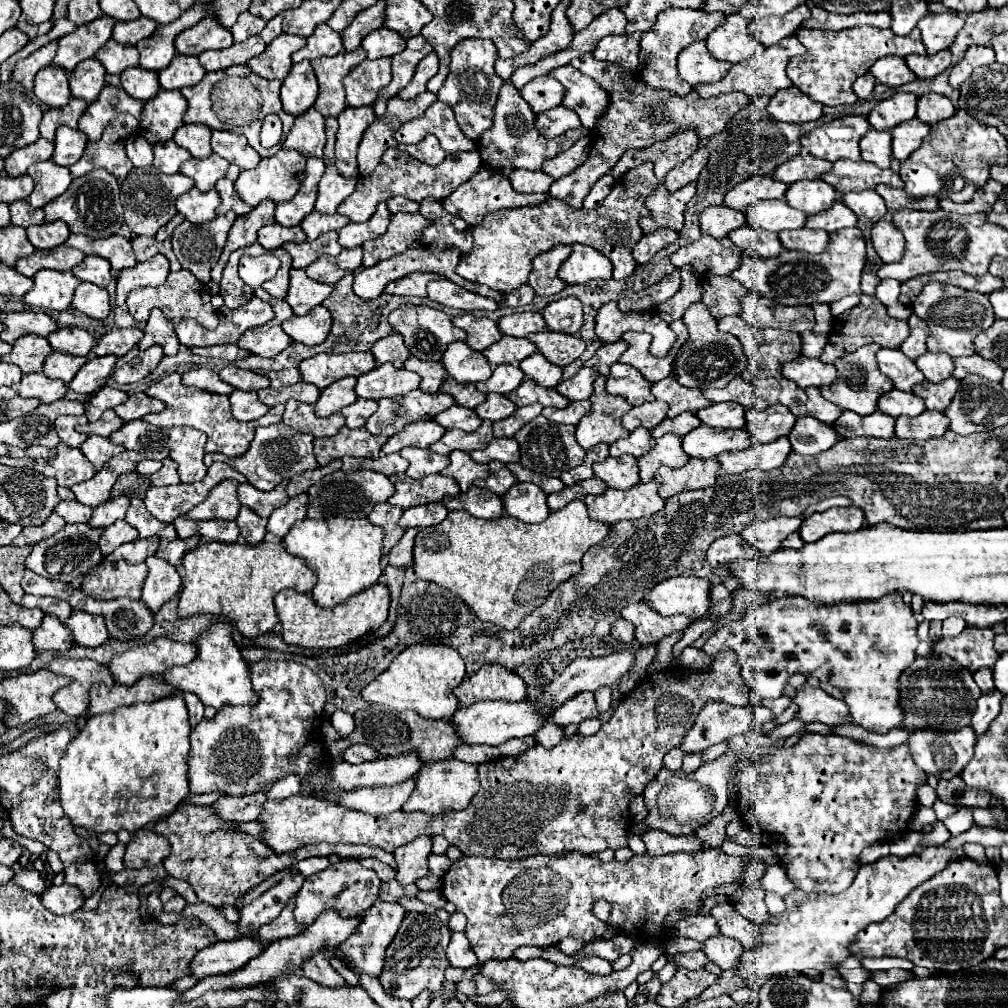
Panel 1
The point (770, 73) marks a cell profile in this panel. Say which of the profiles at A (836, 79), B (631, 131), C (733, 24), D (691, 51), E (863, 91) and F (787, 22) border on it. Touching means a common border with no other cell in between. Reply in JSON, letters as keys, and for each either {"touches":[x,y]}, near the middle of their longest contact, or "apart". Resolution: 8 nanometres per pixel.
{"A":{"touches":[795,56]},"B":{"touches":[721,93]},"C":{"touches":[749,56]},"D":{"touches":[716,80]},"E":"apart","F":{"touches":[780,40]}}

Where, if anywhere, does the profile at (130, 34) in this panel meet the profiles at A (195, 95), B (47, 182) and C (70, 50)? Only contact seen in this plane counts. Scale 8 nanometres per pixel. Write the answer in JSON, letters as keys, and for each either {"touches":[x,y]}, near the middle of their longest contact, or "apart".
{"A":"apart","B":"apart","C":{"touches":[112,29]}}

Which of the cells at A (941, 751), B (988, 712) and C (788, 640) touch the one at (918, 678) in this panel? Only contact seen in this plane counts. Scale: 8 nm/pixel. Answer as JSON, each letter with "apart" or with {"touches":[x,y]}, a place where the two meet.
{"A":{"touches":[940,730]},"B":{"touches":[974,710]},"C":{"touches":[898,691]}}

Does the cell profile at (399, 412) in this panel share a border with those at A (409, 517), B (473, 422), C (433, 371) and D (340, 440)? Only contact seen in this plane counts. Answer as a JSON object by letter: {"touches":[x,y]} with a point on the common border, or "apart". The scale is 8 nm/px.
{"A":"apart","B":{"touches":[443,410]},"C":{"touches":[426,392]},"D":{"touches":[374,434]}}

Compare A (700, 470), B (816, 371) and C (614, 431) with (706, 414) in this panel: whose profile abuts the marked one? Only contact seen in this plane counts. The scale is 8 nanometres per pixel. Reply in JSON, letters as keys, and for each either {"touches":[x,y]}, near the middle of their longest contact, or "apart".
{"A":"apart","B":"apart","C":"apart"}

